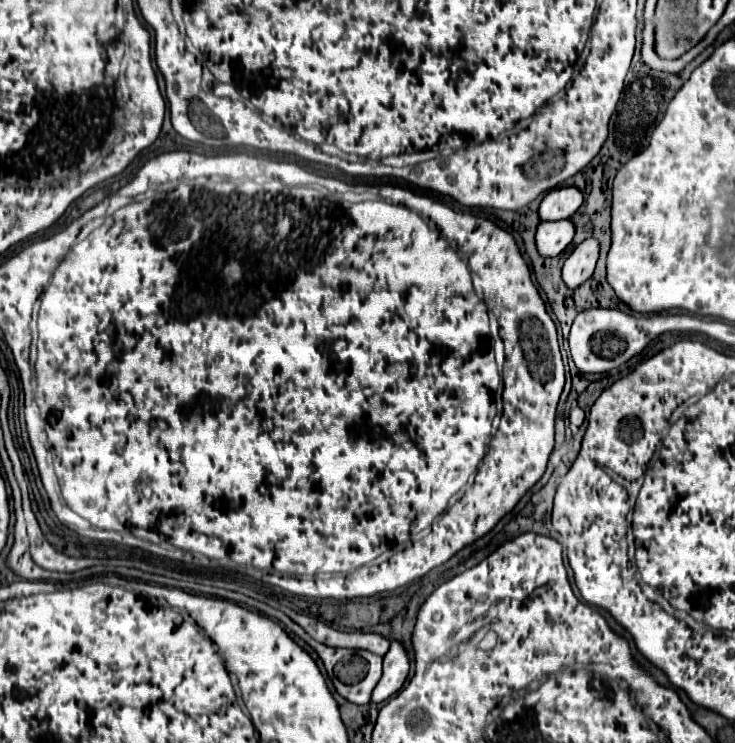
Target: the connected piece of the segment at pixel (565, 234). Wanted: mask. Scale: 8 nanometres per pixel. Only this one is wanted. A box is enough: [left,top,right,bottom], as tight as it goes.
[536,220,576,256]

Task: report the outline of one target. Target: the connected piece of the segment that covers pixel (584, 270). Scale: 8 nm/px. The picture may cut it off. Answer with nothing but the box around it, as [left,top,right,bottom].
[562,238,600,290]

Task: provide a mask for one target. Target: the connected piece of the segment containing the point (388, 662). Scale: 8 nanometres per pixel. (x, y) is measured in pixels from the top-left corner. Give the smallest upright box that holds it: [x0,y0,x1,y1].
[372,640,410,702]

